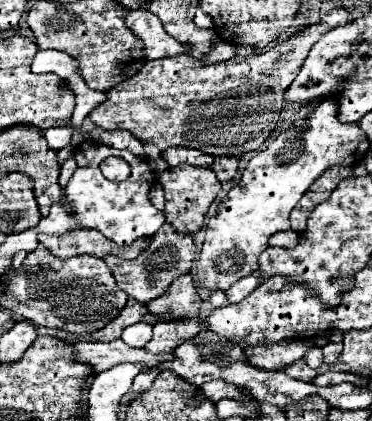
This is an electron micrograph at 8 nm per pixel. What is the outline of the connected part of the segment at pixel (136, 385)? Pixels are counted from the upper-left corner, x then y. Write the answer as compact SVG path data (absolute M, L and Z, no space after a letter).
M155 368L155 370L151 370L151 372L147 372L147 370L141 372L141 374L135 378L131 390L135 390L135 392L143 392L143 390L147 390L147 386L151 386L151 382L157 378L157 374L161 374L159 368Z

